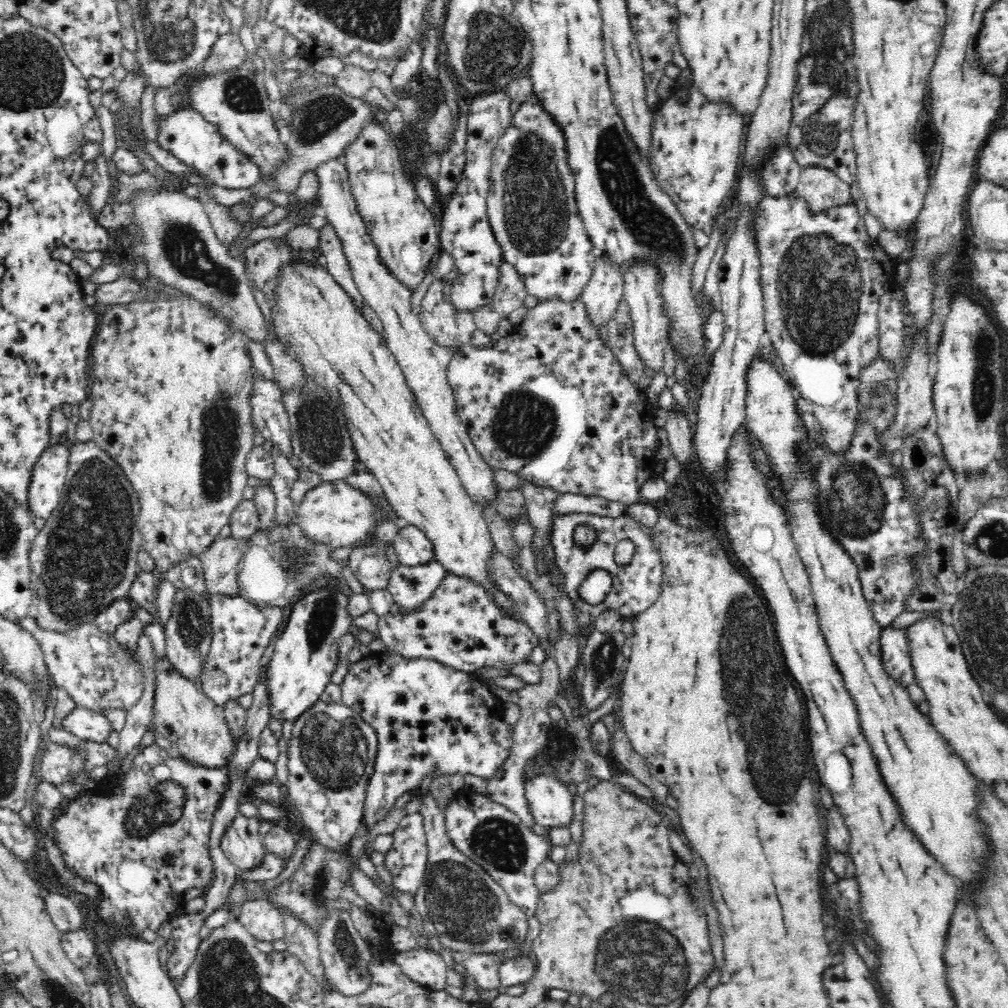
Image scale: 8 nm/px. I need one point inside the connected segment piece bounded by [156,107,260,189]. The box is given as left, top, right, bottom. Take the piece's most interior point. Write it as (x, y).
(185, 133)

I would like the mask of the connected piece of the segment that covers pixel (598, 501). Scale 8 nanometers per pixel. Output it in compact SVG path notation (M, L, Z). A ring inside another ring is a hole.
M558 493L551 504L551 520L566 514L582 513L616 518L626 512L627 505L618 501L606 500L599 496L586 496L574 493Z

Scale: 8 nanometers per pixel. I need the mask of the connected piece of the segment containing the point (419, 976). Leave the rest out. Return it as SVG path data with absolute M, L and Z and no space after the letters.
M419 946L409 951L395 952L395 960L408 977L423 987L446 989L446 971L449 968L440 953Z

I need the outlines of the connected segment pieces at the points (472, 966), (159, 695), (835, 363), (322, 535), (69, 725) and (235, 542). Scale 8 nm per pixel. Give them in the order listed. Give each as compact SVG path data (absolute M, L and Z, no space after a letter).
M504 950L489 953L469 953L463 965L468 974L474 978L477 987L484 990L497 989L499 982L499 968L504 960Z
M167 658L154 664L154 726L158 736L176 744L185 760L207 767L229 765L234 752L234 738L230 734L223 708L212 703L200 688L200 683L182 675Z
M794 190L785 195L766 195L760 202L760 210L755 223L756 245L758 245L758 253L760 253L760 280L761 291L763 296L763 309L765 312L765 330L770 338L770 342L777 348L775 360L780 365L782 374L790 383L792 389L797 396L810 400L812 412L819 421L821 426L820 434L826 441L826 447L830 447L832 451L841 453L849 438L856 430L855 416L860 409L858 390L860 390L860 374L864 372L870 364L879 358L879 318L878 312L880 307L880 298L884 294L900 290L901 284L896 276L896 265L900 262L899 258L892 258L892 254L888 254L878 239L872 238L868 234L868 230L864 225L864 218L860 216L860 210L854 202L846 202L842 205L826 207L821 211L814 211L808 206L806 199L798 195Z
M344 480L320 481L318 486L308 490L297 499L295 522L305 540L314 544L324 544L333 550L363 540L374 530L371 510L373 504L365 494L348 486Z
M78 706L68 716L64 716L60 724L64 726L64 730L80 738L82 742L106 743L106 737L112 730L108 718L103 713Z
M218 534L201 553L195 554L202 562L206 592L225 596L238 596L242 592L237 578L248 548L249 539Z

